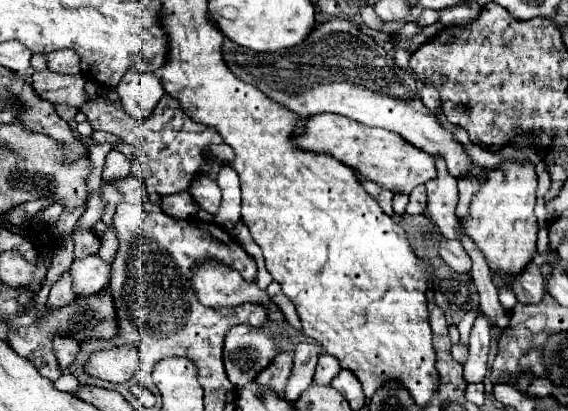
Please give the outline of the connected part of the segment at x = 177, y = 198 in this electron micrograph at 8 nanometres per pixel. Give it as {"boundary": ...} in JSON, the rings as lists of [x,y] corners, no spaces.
{"boundary":[[[178,192],[162,198],[162,210],[174,218],[194,220],[198,212],[198,204],[194,204],[194,198],[190,192]]]}

